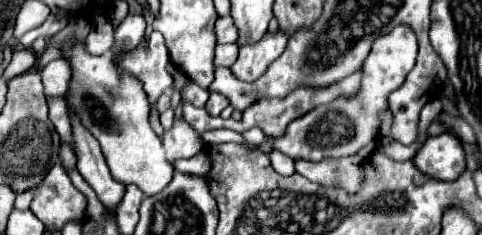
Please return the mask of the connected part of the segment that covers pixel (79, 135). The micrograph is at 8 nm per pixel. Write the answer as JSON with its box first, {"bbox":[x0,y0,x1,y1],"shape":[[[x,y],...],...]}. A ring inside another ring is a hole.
{"bbox":[70,112,126,210],"shape":[[[70,112],[70,124],[72,124],[72,144],[78,158],[78,172],[82,178],[94,188],[102,204],[110,210],[116,210],[126,194],[126,186],[116,182],[110,176],[110,170],[106,166],[104,154],[98,146],[98,140],[82,126],[78,114]]]}

